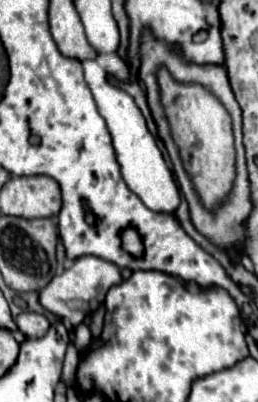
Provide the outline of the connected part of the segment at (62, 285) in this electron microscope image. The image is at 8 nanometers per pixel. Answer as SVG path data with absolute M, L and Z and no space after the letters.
M82 256L74 260L74 266L64 270L62 274L56 274L52 282L40 292L40 302L42 306L60 316L62 320L70 322L72 326L78 326L90 312L98 308L100 302L104 302L106 292L122 282L120 268L108 260L102 260L98 256Z

